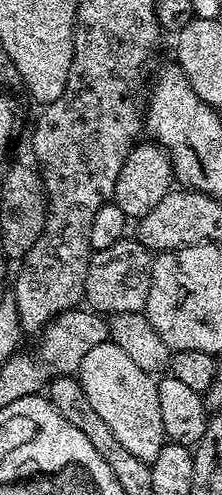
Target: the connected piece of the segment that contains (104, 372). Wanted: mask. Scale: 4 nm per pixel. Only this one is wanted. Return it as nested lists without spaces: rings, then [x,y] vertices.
[[[105,342],[88,353],[85,361],[81,361],[77,378],[81,389],[85,389],[85,397],[89,397],[89,405],[109,425],[113,437],[121,441],[133,457],[141,457],[141,461],[152,463],[161,453],[165,442],[161,425],[161,401],[157,401],[158,382],[153,375],[141,369],[128,356],[120,345]]]

